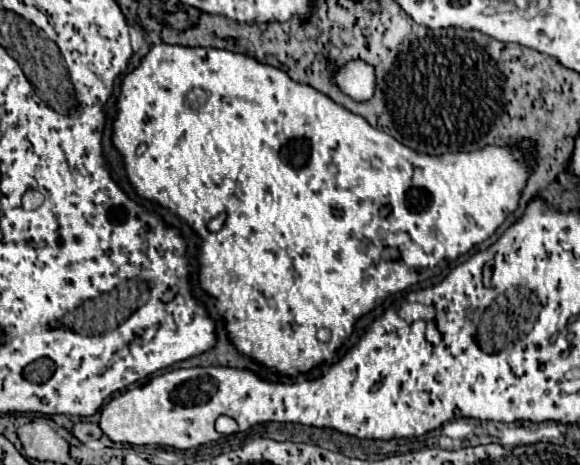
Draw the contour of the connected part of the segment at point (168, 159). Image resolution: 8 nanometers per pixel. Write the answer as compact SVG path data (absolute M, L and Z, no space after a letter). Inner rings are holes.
M165 42L151 46L149 52L141 58L139 66L135 66L123 78L121 94L117 98L111 144L121 154L127 178L137 196L171 210L181 220L185 220L199 236L199 288L207 292L221 310L231 344L253 362L259 362L271 372L287 376L291 380L295 380L297 374L305 374L315 366L331 360L353 334L355 322L367 312L375 310L379 304L383 304L387 296L403 292L427 278L439 276L449 266L449 262L459 258L459 254L467 254L473 246L493 236L495 230L505 222L507 214L517 210L521 192L537 166L537 156L531 152L535 142L527 138L515 142L513 146L483 146L481 150L473 152L449 152L441 156L429 156L397 142L383 130L369 126L365 118L345 110L315 88L291 80L283 70L259 64L249 56L229 50L187 48ZM217 216L225 216L223 226L217 232L211 232L209 224ZM319 328L327 328L331 332L329 342L317 340Z

